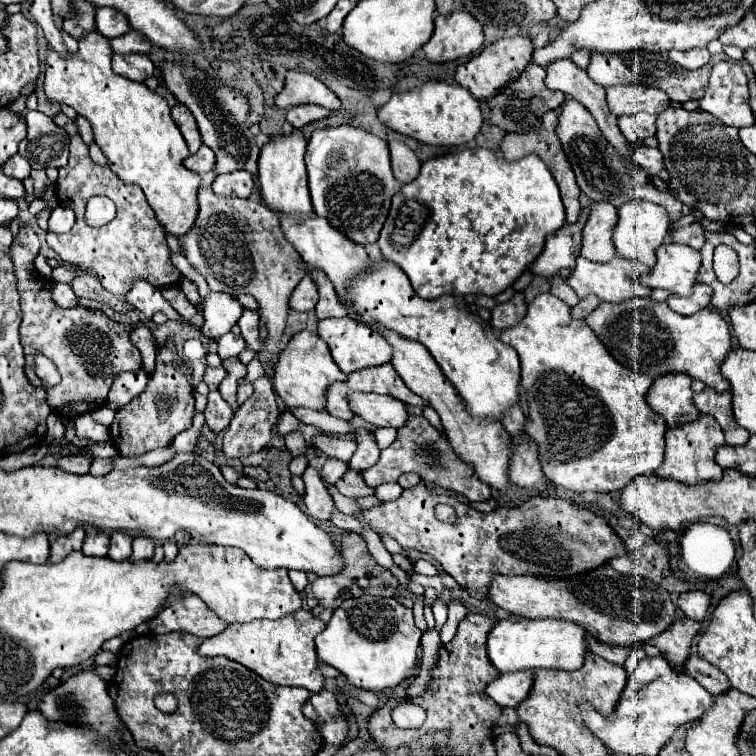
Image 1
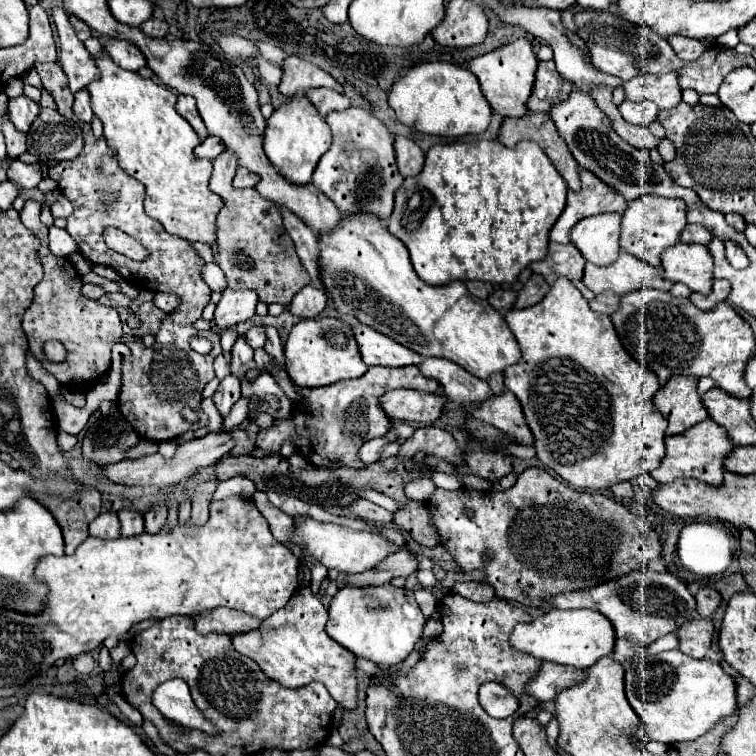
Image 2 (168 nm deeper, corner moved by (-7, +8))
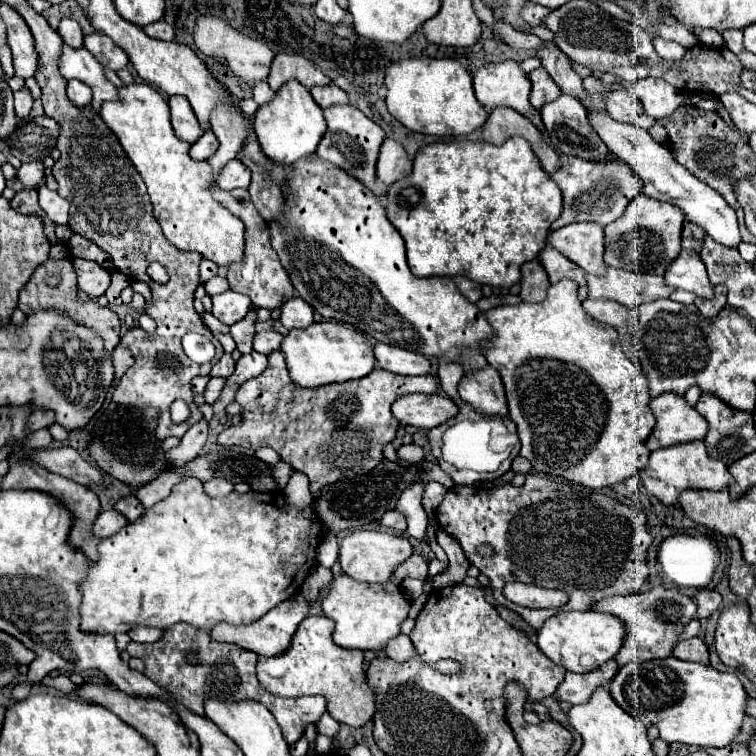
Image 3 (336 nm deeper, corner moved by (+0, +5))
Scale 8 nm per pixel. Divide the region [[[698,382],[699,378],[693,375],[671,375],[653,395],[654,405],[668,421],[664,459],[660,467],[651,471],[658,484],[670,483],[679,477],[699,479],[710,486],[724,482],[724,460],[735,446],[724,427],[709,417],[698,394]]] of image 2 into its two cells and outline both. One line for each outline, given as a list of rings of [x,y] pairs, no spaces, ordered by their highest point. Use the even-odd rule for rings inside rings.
[[[671,375],[653,395],[658,411],[666,417],[666,435],[682,434],[709,417],[698,394],[699,378],[693,375]]]
[[[707,417],[682,434],[665,437],[664,459],[660,467],[651,471],[651,475],[658,484],[670,483],[679,477],[689,477],[702,480],[710,486],[718,486],[724,482],[726,474],[724,460],[734,447],[724,427]]]

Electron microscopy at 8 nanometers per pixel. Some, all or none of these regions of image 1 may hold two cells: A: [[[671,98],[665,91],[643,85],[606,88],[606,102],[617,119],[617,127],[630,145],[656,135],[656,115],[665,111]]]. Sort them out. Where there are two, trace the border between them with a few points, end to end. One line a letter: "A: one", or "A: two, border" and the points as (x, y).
A: two, border (655, 116), (652, 113), (640, 111), (621, 115), (618, 118)

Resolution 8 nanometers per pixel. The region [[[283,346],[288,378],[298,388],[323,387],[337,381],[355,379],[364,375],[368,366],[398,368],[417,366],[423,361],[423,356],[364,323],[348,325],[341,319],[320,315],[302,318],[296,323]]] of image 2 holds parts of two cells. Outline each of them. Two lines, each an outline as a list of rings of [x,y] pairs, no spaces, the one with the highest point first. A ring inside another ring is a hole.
[[[332,317],[302,318],[292,327],[283,345],[288,378],[298,388],[332,385],[337,381],[351,380],[364,375],[368,366],[357,352],[350,325]]]
[[[354,323],[350,327],[357,343],[357,352],[366,366],[398,368],[417,366],[423,361],[423,356],[364,323]]]

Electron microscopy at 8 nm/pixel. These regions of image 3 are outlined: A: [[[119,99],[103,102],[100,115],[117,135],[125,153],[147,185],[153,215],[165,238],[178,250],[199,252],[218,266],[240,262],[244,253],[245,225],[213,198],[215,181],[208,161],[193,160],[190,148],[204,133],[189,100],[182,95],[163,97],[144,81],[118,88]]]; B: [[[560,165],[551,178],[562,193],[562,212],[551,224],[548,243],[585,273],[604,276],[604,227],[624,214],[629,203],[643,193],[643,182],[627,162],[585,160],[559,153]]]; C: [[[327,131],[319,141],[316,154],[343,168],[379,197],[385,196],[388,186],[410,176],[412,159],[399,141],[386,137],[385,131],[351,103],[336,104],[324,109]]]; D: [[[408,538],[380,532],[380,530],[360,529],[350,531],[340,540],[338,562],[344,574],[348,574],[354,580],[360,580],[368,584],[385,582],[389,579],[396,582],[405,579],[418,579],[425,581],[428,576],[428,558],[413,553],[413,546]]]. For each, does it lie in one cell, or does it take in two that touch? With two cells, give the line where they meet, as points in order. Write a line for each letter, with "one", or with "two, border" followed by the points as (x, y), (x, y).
A: two, border (167, 97), (169, 121), (173, 132), (181, 140), (192, 144)
B: two, border (603, 227), (599, 223), (586, 220), (568, 223), (550, 231)
C: two, border (386, 137), (379, 146), (374, 169), (375, 177), (387, 187)
D: two, border (413, 553), (392, 572), (392, 578)

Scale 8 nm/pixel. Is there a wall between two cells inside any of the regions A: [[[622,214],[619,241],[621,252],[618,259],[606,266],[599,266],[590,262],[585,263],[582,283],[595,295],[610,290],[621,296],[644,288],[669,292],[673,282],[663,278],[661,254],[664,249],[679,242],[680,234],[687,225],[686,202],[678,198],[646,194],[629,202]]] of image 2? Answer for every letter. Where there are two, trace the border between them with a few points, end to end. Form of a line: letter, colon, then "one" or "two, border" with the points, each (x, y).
A: two, border (621, 250), (626, 250), (649, 265), (660, 268)

